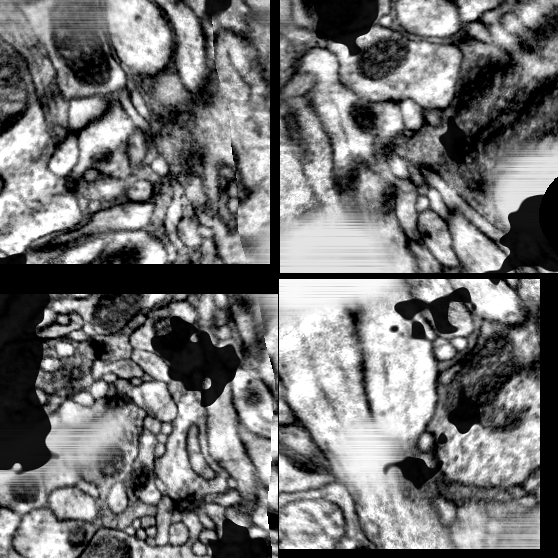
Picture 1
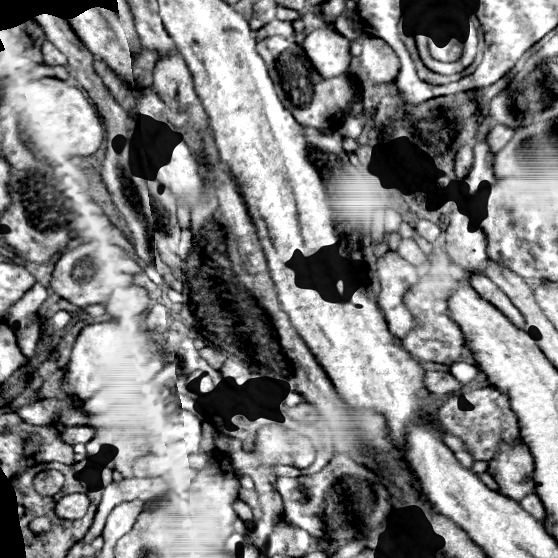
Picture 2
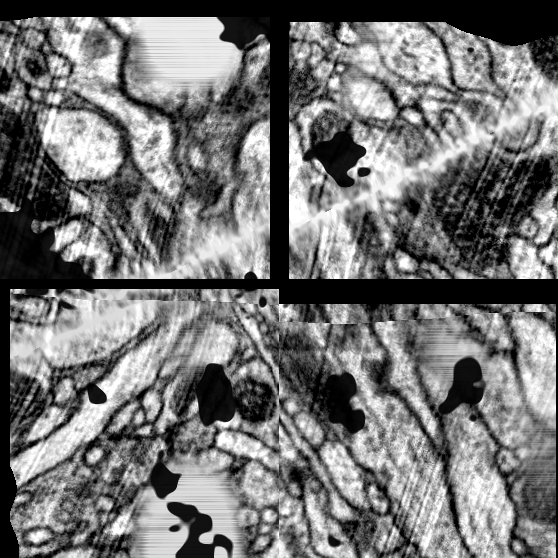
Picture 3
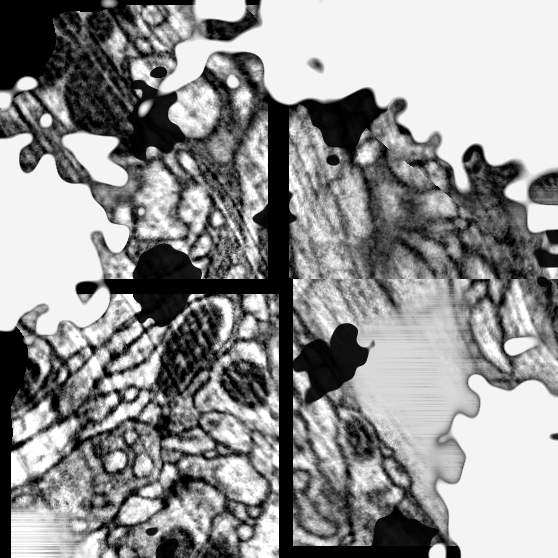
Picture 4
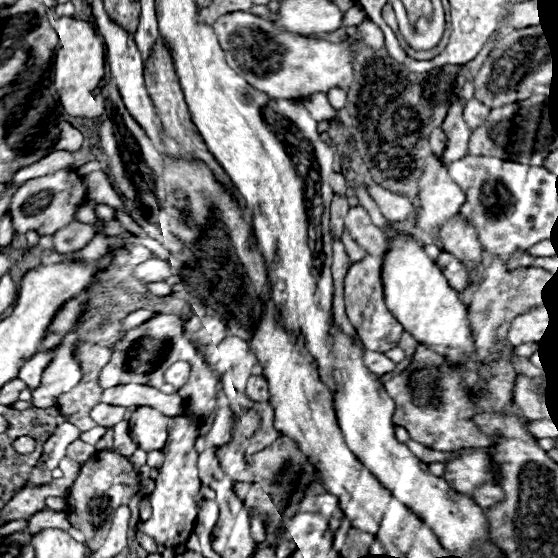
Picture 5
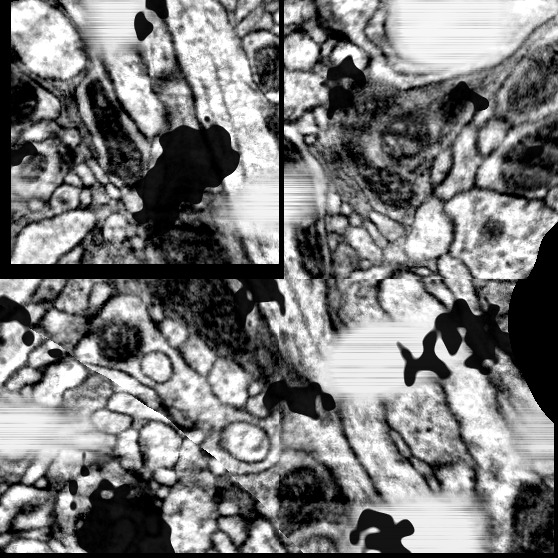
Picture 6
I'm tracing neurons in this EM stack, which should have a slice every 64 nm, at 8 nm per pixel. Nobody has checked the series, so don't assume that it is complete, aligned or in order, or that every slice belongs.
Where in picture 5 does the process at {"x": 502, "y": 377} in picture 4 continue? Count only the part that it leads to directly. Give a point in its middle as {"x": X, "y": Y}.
{"x": 340, "y": 265}

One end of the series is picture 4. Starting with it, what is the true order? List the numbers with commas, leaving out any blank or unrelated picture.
4, 1, 3, 5, 6, 2

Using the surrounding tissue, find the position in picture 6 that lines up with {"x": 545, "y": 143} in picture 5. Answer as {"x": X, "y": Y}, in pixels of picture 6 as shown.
{"x": 556, "y": 174}

